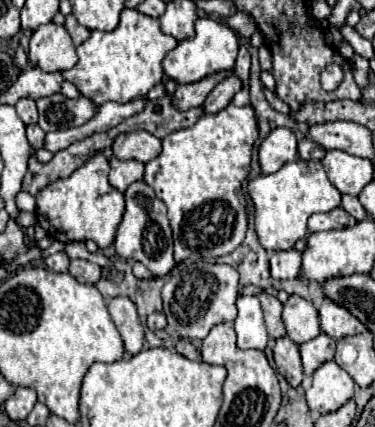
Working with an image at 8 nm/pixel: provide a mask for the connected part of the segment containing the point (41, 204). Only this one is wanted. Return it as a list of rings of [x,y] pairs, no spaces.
[[[98,152],[70,178],[56,180],[36,194],[36,218],[50,238],[64,244],[72,240],[94,240],[100,250],[114,242],[116,228],[124,214],[124,194],[110,186],[108,170],[108,160]]]

